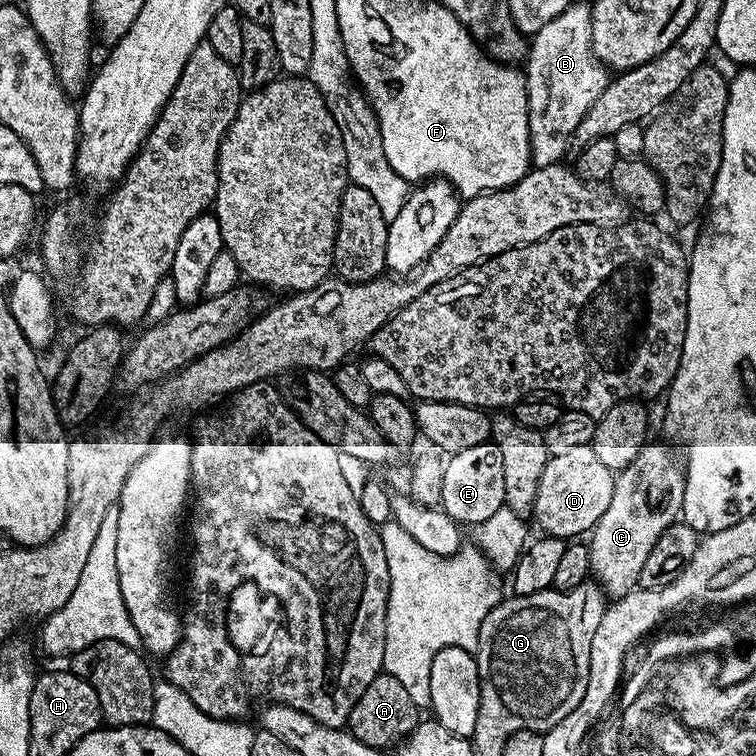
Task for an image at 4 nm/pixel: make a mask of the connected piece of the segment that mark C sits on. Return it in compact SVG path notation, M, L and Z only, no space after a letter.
M644 444L642 450L638 450L638 458L615 473L616 485L610 506L606 506L606 514L602 514L592 527L587 541L591 575L605 597L619 598L637 591L642 566L646 566L646 558L650 550L654 550L654 542L658 542L666 529L681 519L684 464L681 457L680 460L676 457L677 449L664 444Z

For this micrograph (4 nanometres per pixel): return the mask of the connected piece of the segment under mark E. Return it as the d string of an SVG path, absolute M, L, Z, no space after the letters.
M491 442L470 446L470 450L451 453L442 474L439 507L461 526L475 526L505 507L506 478L502 478L502 450Z

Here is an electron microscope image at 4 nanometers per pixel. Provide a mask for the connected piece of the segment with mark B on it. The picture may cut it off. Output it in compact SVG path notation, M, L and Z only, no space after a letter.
M569 3L568 8L562 10L562 14L558 14L558 18L554 18L554 22L546 22L546 26L542 26L542 30L538 30L536 35L531 37L526 61L526 75L528 77L528 117L530 118L530 150L532 151L533 165L541 168L542 166L559 164L565 159L564 155L568 152L568 143L570 145L573 143L578 130L578 122L582 122L582 118L586 118L586 110L590 110L590 106L594 106L594 101L598 99L598 94L602 94L602 90L606 90L610 79L609 65L601 59L596 49L592 47L592 10L587 3Z

